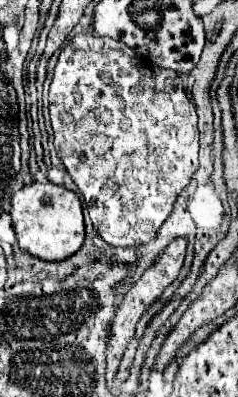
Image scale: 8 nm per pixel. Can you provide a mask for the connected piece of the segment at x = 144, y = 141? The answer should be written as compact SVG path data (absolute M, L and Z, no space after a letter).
M81 33L81 35L75 35L63 47L59 61L55 65L55 75L53 75L51 89L49 89L49 113L51 113L51 125L53 125L53 135L55 135L53 143L55 143L57 155L63 161L63 165L67 167L67 173L71 175L73 183L79 187L79 191L85 199L85 205L89 209L89 217L91 217L93 227L99 233L99 237L103 237L103 241L109 243L111 247L139 247L139 245L151 243L155 239L157 231L161 229L161 225L165 223L165 219L171 215L177 197L191 183L195 171L199 169L197 111L183 89L181 77L171 69L163 69L163 67L155 67L145 61L137 61L137 53L131 47L127 47L125 43L119 43L111 37L97 37L91 33Z

